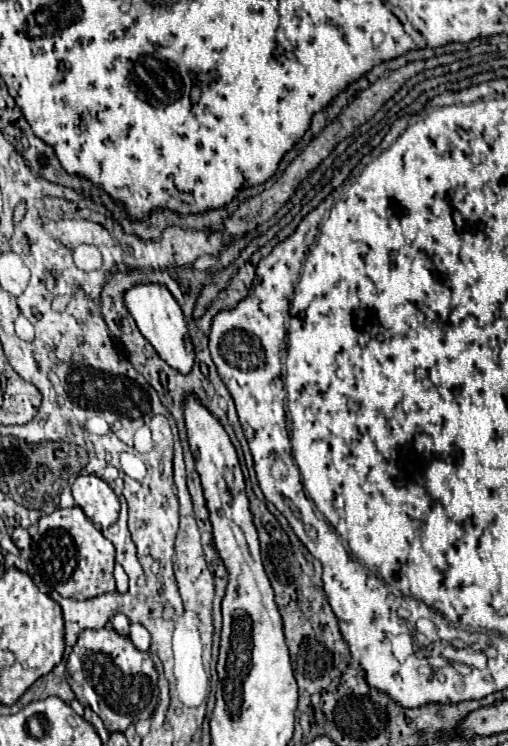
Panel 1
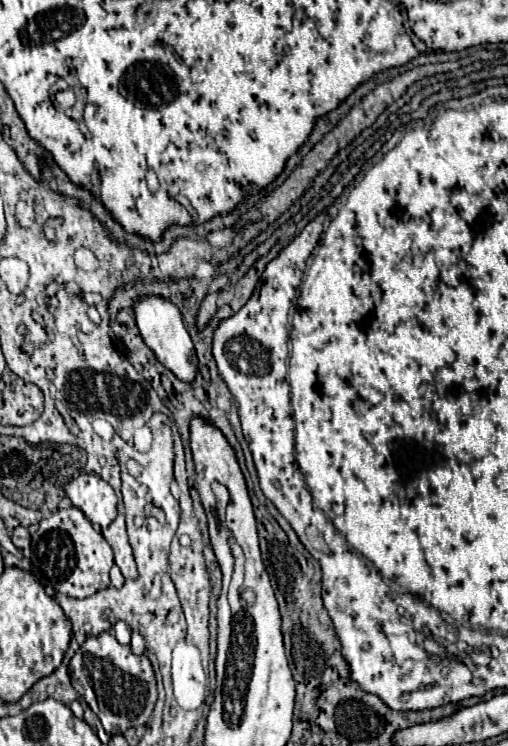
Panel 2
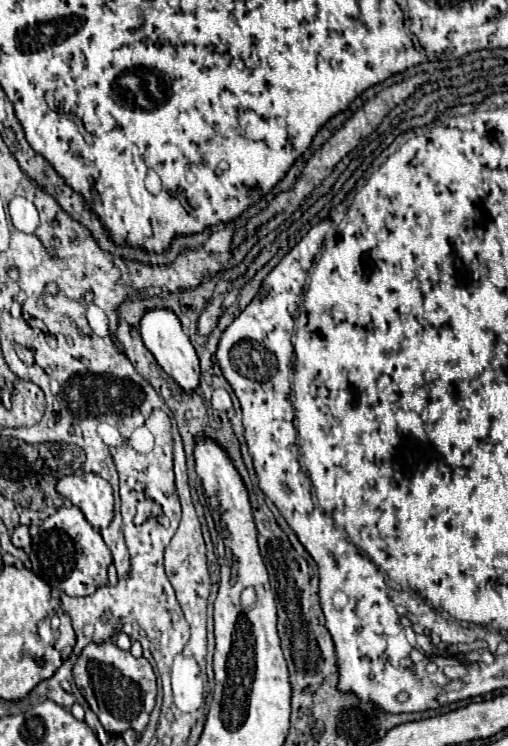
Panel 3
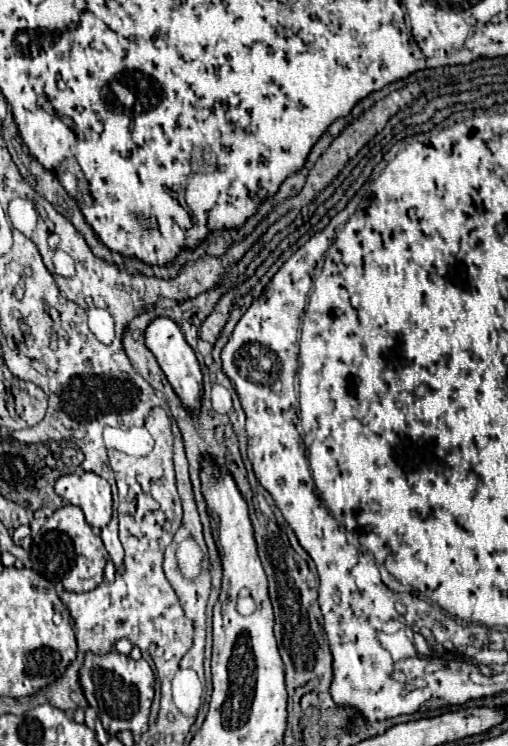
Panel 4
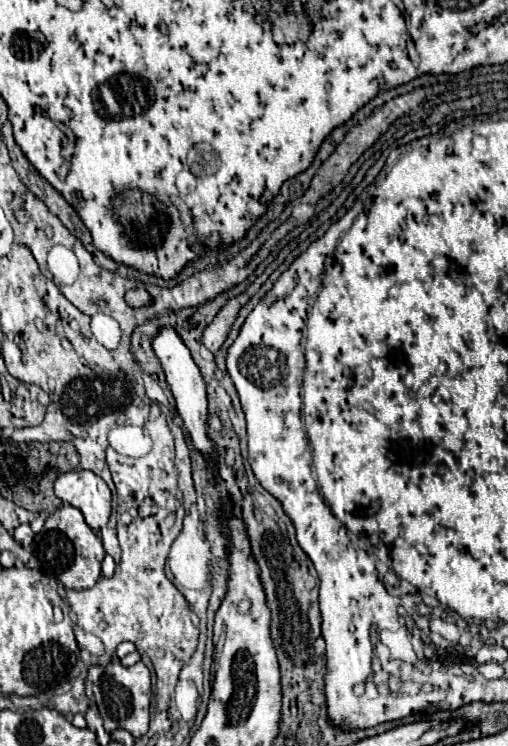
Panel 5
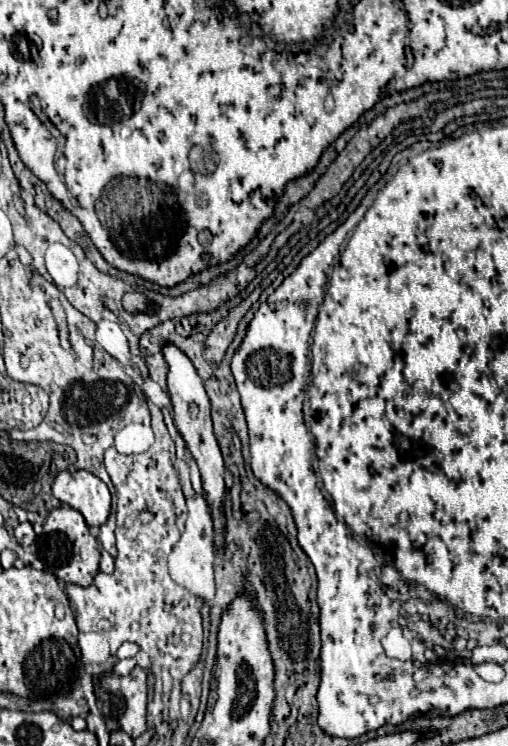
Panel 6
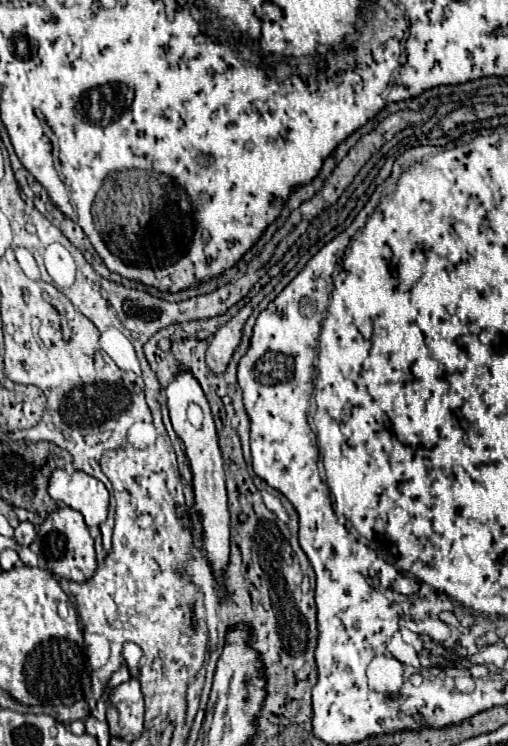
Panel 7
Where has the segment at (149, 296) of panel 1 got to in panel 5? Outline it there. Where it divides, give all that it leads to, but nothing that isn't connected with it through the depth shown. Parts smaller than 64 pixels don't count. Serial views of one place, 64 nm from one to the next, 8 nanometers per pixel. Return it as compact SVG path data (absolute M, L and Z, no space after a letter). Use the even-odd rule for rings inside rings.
M164 326L158 330L158 334L152 338L152 350L158 356L164 374L166 374L166 382L176 398L176 408L178 408L178 416L182 420L184 430L190 434L192 446L196 450L200 450L202 454L210 454L214 450L208 434L206 434L206 418L208 418L208 400L206 400L206 384L204 378L196 366L196 362L192 360L190 350L186 348L186 344L182 342L182 338L176 334L176 330L172 326Z

